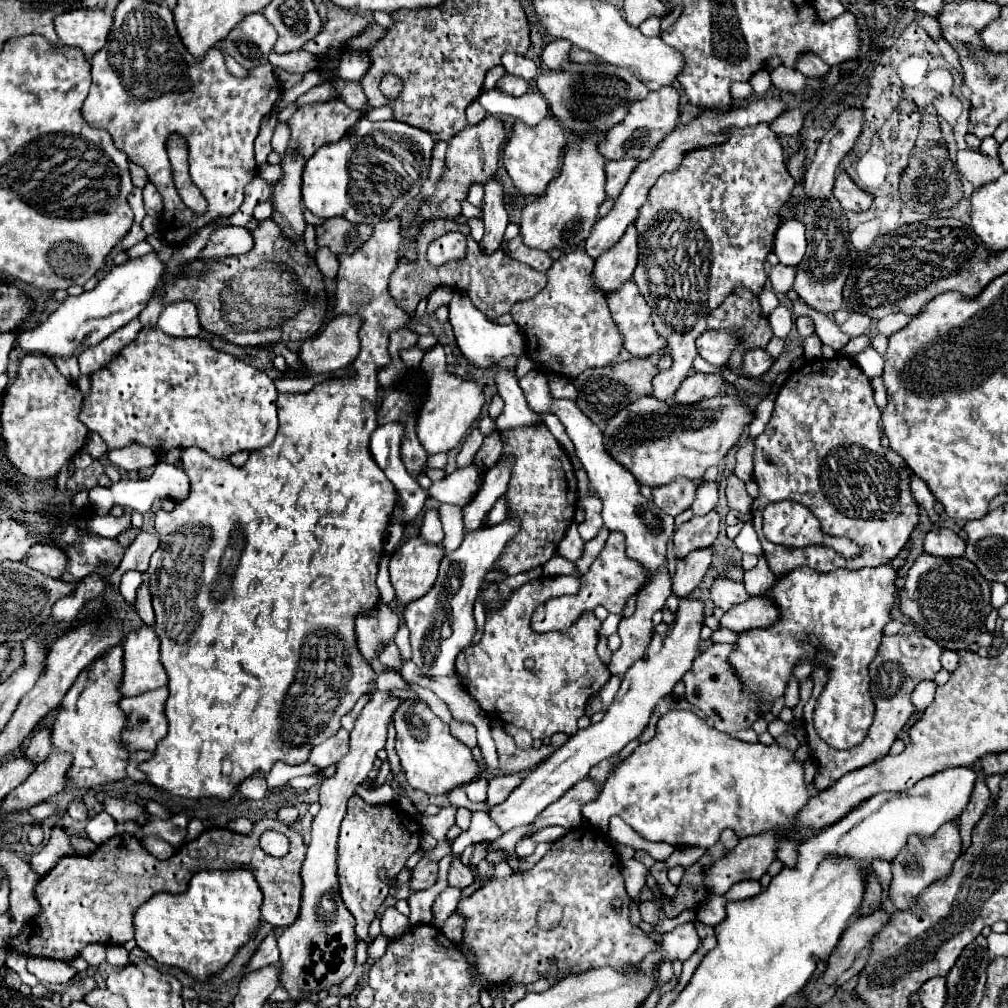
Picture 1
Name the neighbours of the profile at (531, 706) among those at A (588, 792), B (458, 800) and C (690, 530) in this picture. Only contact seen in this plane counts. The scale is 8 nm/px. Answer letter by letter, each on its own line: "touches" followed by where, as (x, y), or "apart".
A: apart
B: apart
C: apart

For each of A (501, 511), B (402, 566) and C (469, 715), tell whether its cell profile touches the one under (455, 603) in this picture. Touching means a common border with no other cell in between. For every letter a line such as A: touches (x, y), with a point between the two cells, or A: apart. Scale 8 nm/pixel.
A: touches (496, 523)
B: touches (432, 586)
C: touches (429, 674)

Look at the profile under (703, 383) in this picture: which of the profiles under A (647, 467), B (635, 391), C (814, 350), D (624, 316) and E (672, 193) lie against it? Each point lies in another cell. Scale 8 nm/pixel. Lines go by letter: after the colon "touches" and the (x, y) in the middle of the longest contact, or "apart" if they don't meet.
A: touches (698, 402)
B: apart
C: apart
D: apart
E: touches (681, 383)

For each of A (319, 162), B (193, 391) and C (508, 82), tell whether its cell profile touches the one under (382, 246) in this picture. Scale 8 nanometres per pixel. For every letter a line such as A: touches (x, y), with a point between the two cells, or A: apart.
A: touches (385, 220)
B: touches (277, 427)
C: apart

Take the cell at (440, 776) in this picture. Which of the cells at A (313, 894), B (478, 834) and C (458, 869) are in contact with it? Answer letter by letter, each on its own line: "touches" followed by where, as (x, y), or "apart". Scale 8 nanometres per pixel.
A: touches (394, 712)
B: apart
C: apart

